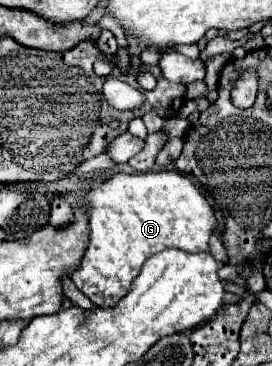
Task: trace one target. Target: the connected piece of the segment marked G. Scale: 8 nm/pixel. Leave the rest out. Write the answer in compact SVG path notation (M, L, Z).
M178 171L118 173L84 197L90 215L90 247L72 281L96 307L114 307L130 291L144 261L158 251L168 247L210 251L208 241L218 225L214 209L192 179Z

